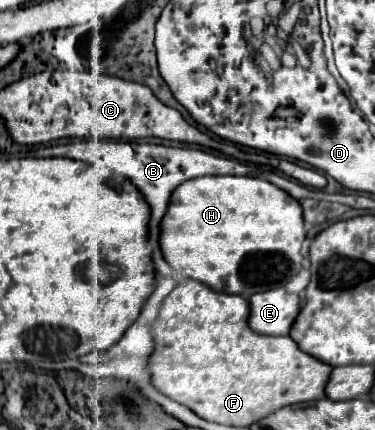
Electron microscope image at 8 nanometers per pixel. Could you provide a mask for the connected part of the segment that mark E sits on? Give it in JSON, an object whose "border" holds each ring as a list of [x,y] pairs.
{"border":[[[283,288],[249,296],[249,326],[257,334],[271,336],[289,334],[297,312],[299,312],[297,294],[289,294]]]}

